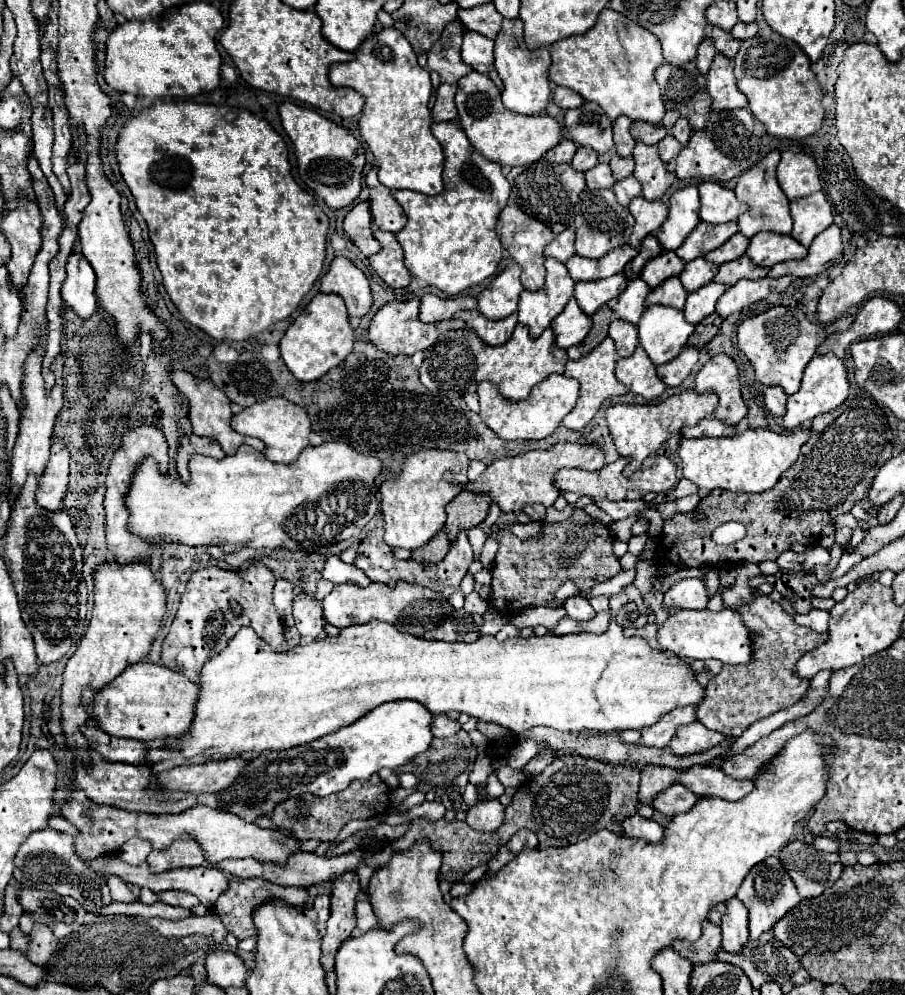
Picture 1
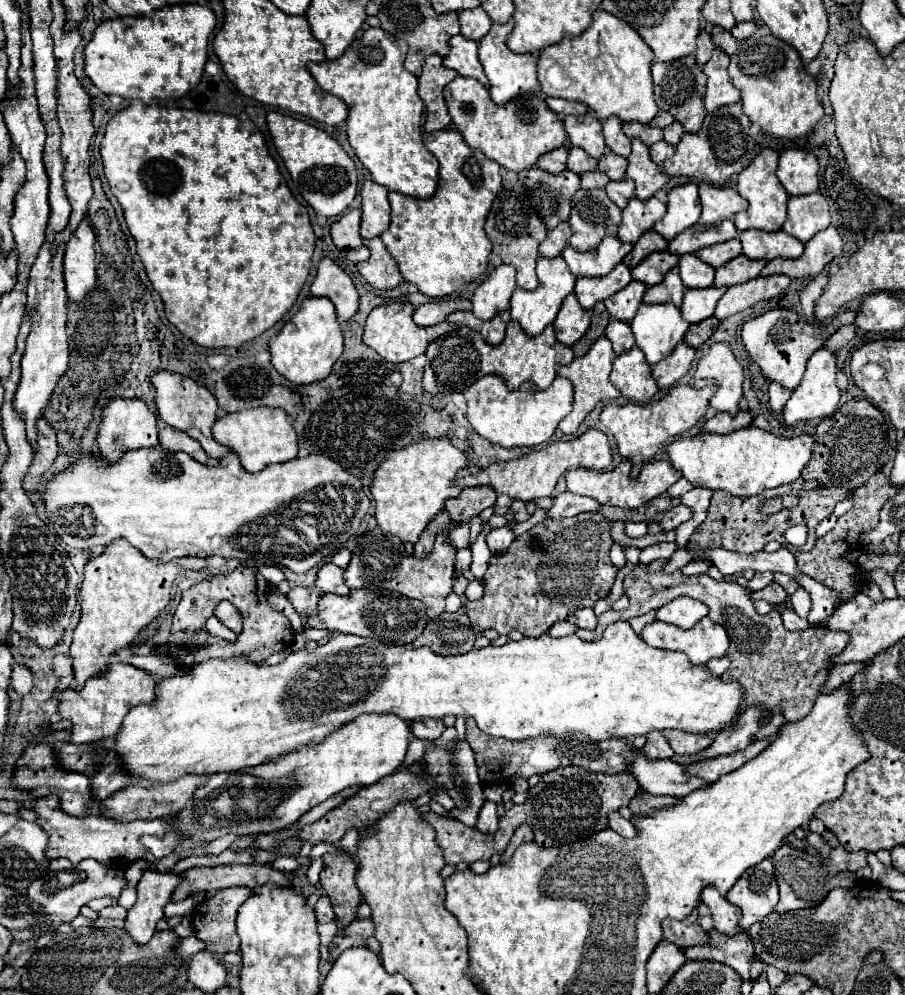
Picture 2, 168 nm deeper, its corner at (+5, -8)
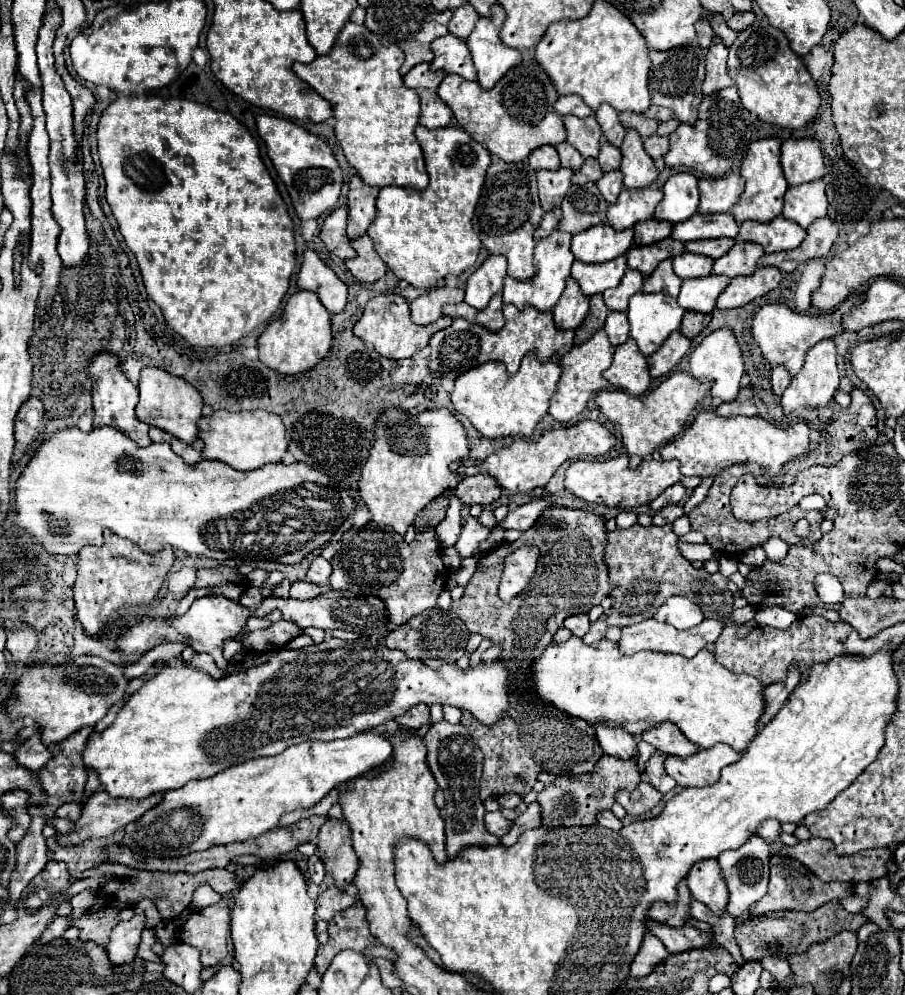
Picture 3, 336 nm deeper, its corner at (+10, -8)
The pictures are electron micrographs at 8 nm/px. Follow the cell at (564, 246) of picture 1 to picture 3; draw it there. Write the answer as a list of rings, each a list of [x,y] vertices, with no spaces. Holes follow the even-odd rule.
[[[559,207],[553,209],[553,211],[547,211],[547,213],[543,215],[543,219],[541,219],[537,231],[535,231],[535,241],[543,239],[543,237],[547,237],[551,231],[555,231],[559,219],[561,219],[561,209],[559,209]]]

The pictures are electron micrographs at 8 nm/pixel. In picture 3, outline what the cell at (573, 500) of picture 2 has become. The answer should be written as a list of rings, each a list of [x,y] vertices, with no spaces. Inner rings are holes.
[[[545,499],[525,503],[525,505],[517,507],[515,511],[509,511],[509,513],[505,515],[505,519],[499,521],[497,525],[499,525],[501,529],[519,529],[519,531],[527,531],[527,529],[537,521],[537,517],[541,515],[541,511],[547,509],[549,505],[551,505],[551,501],[545,501]]]

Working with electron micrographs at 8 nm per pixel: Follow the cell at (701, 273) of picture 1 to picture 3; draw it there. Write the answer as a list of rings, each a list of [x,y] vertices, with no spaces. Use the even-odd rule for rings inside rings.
[[[683,251],[681,255],[673,257],[673,267],[681,279],[695,279],[695,277],[707,277],[713,267],[713,259],[705,255],[693,255]]]

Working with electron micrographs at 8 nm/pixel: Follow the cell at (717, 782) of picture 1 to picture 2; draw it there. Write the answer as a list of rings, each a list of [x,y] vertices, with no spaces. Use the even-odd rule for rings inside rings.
[[[642,751],[632,765],[632,773],[638,779],[640,787],[650,795],[672,795],[682,799],[686,793],[692,793],[694,789],[708,787],[706,781],[688,775],[684,765],[674,763],[670,759],[652,761],[646,755],[642,755]]]

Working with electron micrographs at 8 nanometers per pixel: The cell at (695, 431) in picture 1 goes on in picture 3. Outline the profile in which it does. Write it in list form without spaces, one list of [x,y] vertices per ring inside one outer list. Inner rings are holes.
[[[751,385],[749,387],[743,387],[739,391],[739,397],[729,401],[729,403],[721,403],[717,409],[717,415],[757,415],[757,405],[753,401],[753,389]]]

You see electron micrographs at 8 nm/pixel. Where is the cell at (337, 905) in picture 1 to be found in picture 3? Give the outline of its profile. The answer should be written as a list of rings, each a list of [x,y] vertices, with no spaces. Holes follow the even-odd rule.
[[[327,817],[319,831],[317,849],[325,863],[325,871],[339,889],[345,889],[357,873],[357,855],[351,847],[351,831],[343,819]]]

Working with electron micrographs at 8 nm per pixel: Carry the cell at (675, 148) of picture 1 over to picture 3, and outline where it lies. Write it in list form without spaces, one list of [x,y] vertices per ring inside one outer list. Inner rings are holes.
[[[651,135],[651,137],[645,137],[643,143],[645,143],[645,151],[647,151],[653,159],[659,159],[659,157],[663,157],[663,155],[669,151],[669,139],[667,139],[667,137]]]

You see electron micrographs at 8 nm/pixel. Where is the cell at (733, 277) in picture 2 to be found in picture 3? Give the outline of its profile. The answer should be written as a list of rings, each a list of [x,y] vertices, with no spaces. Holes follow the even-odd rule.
[[[735,243],[721,259],[715,261],[713,273],[715,275],[749,275],[757,269],[757,259],[763,255],[763,247],[757,243]]]

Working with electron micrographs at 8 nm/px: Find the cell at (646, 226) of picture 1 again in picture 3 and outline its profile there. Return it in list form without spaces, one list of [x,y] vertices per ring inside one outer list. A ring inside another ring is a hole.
[[[645,187],[645,189],[623,189],[617,203],[609,205],[607,221],[615,231],[623,231],[633,227],[639,221],[647,221],[653,217],[657,203],[663,199],[661,189]]]

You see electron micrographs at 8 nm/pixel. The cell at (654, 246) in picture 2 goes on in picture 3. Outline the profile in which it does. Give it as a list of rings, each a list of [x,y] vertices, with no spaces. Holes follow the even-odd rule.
[[[647,219],[633,227],[635,239],[633,245],[651,245],[661,239],[667,239],[671,235],[671,223],[661,223],[659,219]]]

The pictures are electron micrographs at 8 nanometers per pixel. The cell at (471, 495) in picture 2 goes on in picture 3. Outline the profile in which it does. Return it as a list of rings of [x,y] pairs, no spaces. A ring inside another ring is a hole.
[[[485,473],[465,477],[463,481],[459,481],[459,485],[453,491],[465,505],[473,505],[473,503],[489,505],[497,501],[501,495],[501,487],[497,487],[497,481]]]

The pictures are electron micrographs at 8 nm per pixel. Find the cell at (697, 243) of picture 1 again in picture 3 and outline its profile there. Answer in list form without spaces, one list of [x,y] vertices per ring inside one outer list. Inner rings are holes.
[[[695,213],[691,219],[675,223],[671,237],[687,243],[697,239],[717,239],[717,237],[737,237],[737,223],[731,213],[717,215],[699,215]]]

